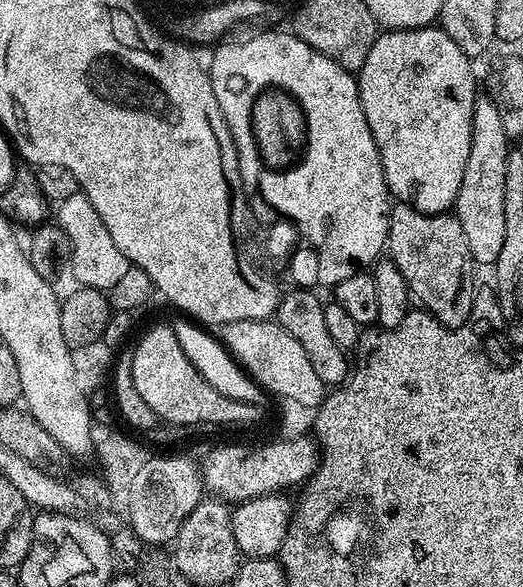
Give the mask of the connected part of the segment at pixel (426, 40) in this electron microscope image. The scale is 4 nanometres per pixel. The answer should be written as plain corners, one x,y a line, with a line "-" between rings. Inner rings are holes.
439,27
423,29
389,29
375,39
371,51
367,51
367,59
363,59
363,67
355,74
359,99
363,103
363,115
367,119
367,127
371,127
371,135
377,144
377,150
383,163
383,175
390,194
402,205
413,205
424,213
447,213
456,206
459,187
463,183
463,171
467,171
467,155
471,155
471,131
473,130
473,105
479,96
479,90
473,86
473,69
470,57

